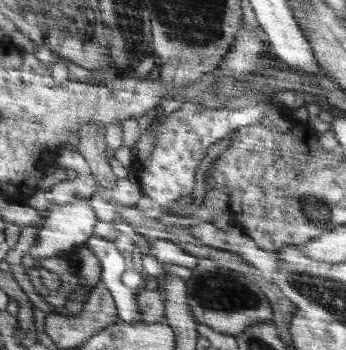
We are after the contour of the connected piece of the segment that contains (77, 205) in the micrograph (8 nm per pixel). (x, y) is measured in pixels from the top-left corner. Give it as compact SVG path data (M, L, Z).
M74 200L68 202L64 206L50 205L48 207L49 214L45 219L45 223L40 226L38 229L37 239L34 244L28 249L26 255L22 255L22 269L28 271L28 269L40 269L40 261L52 257L56 251L65 251L65 250L75 250L79 245L85 244L94 234L94 225L98 223L98 218L96 218L96 212L92 208L92 204L88 200Z

